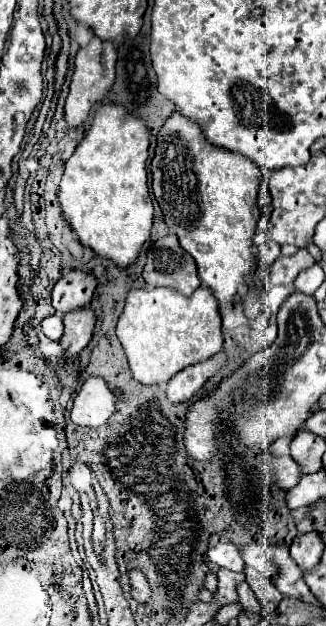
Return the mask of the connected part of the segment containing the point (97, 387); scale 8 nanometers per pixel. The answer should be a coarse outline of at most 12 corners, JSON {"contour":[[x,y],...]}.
{"contour":[[89,377],[71,409],[77,425],[101,425],[115,413],[115,395]]}

